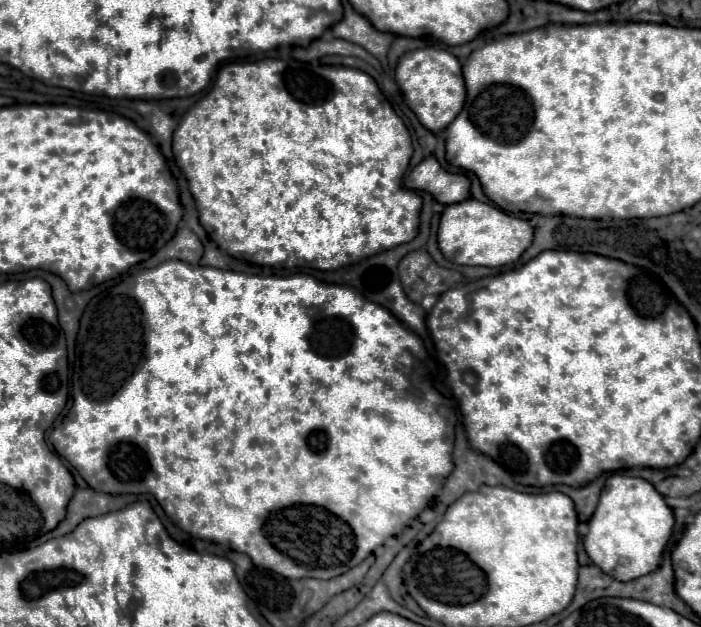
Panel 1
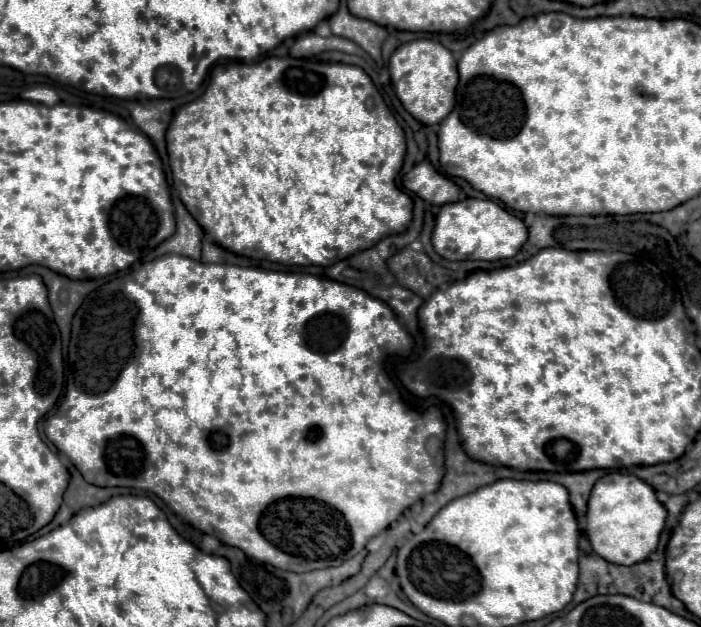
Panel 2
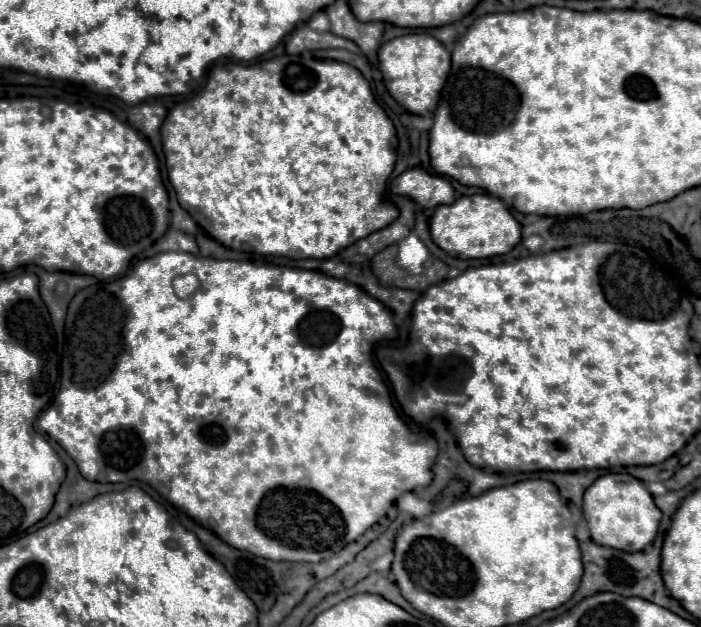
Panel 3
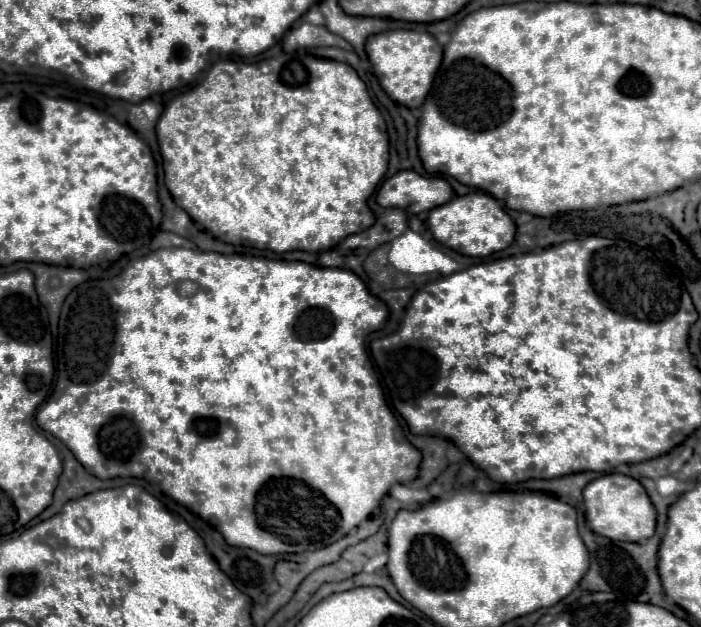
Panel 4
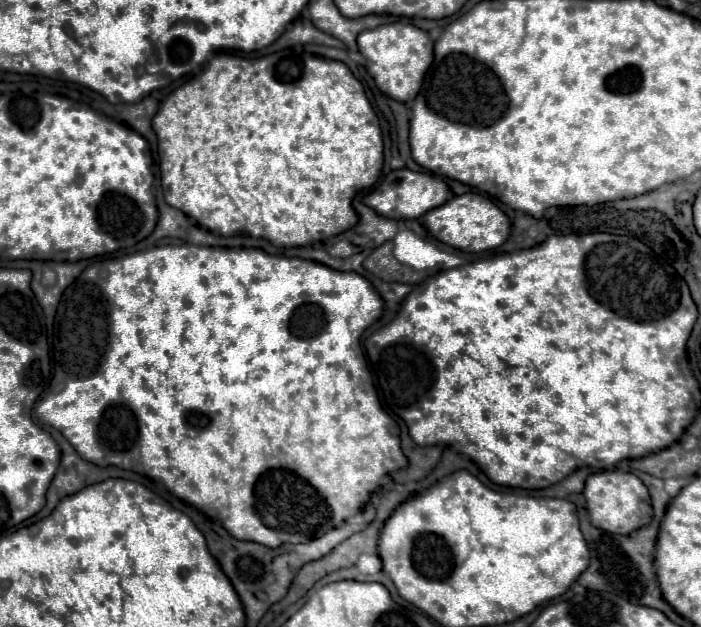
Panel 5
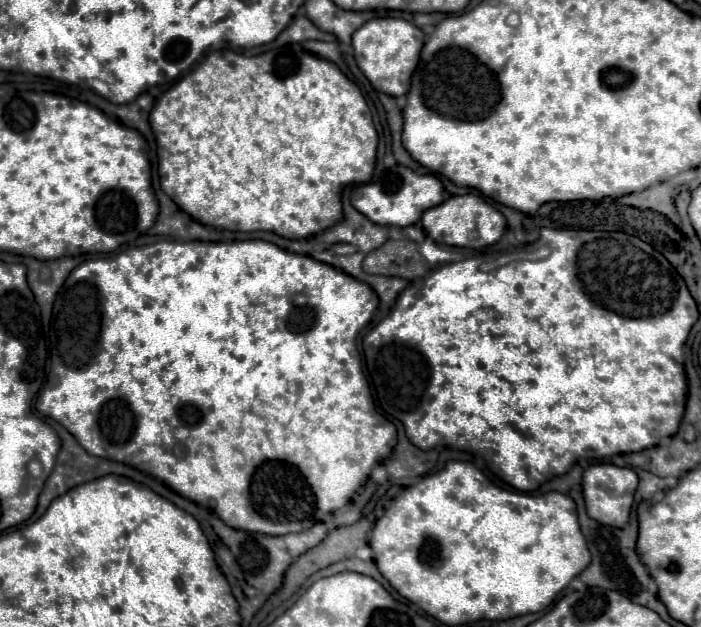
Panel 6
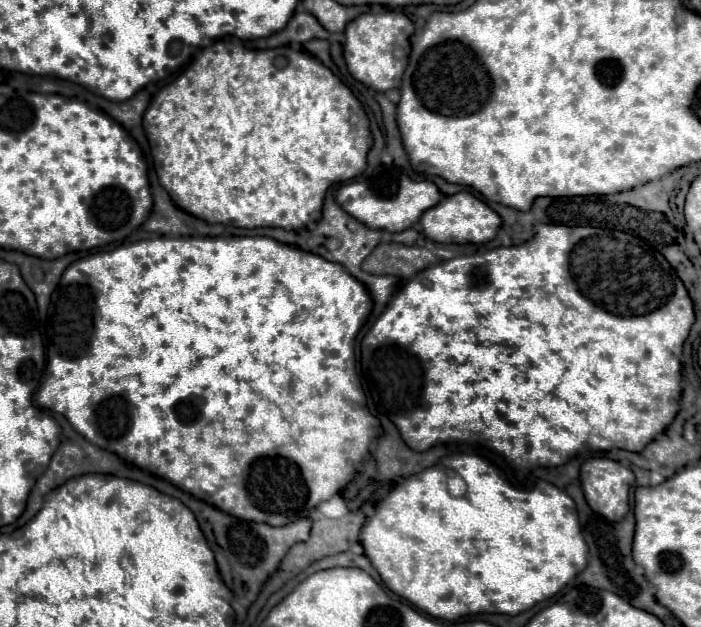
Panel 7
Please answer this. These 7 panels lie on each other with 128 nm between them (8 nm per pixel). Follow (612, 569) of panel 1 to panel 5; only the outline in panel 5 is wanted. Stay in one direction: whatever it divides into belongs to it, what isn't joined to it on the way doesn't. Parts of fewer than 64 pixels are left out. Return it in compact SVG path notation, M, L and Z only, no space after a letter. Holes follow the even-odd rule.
M606 470L606 472L590 474L586 478L584 498L586 498L586 510L590 516L590 522L596 528L612 532L612 534L630 534L632 530L646 526L652 516L648 490L642 484L642 480L638 476L634 476L632 472Z

